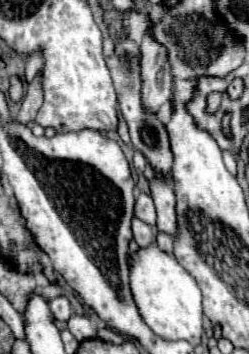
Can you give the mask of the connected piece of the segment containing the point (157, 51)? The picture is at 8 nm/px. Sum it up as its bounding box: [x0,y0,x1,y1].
[140,32,172,114]

